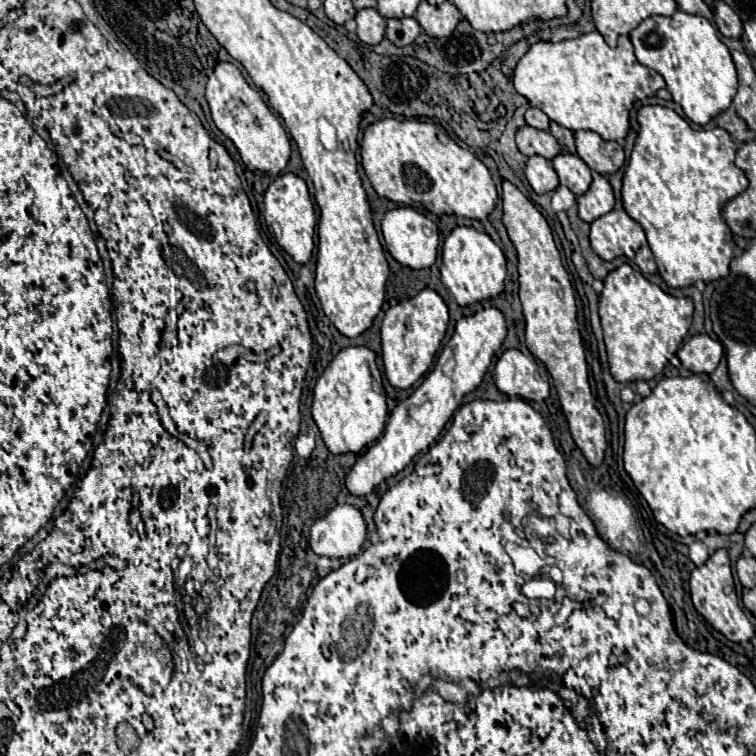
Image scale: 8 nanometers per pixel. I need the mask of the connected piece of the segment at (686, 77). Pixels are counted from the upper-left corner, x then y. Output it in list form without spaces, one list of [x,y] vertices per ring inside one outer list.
[[[675,12],[673,16],[651,16],[647,20],[643,20],[643,24],[639,24],[631,34],[629,34],[633,46],[635,46],[635,56],[637,60],[655,70],[657,74],[663,76],[667,90],[671,92],[673,100],[677,104],[681,104],[685,116],[695,122],[695,124],[707,124],[713,116],[721,114],[723,110],[729,108],[731,100],[735,98],[737,92],[737,72],[735,72],[735,64],[731,60],[731,54],[727,50],[727,46],[719,40],[717,36],[717,28],[703,16],[693,16],[687,12]]]

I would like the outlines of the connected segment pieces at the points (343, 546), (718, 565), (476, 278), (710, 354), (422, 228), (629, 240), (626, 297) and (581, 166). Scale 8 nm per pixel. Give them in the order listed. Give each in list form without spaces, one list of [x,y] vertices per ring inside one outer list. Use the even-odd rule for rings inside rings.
[[[343,504],[317,520],[309,534],[311,550],[329,558],[351,558],[367,540],[367,524],[359,508]]]
[[[717,550],[703,566],[695,568],[691,572],[691,598],[695,604],[695,610],[715,628],[719,630],[727,640],[731,642],[747,642],[753,638],[753,624],[745,618],[743,610],[739,608],[739,600],[735,594],[733,584],[733,572],[731,572],[731,560],[725,550]]]
[[[457,226],[443,242],[441,252],[441,282],[453,294],[459,306],[469,306],[479,300],[495,298],[503,292],[505,280],[505,256],[503,250],[485,234],[473,226]]]
[[[707,334],[691,336],[677,352],[684,368],[695,374],[711,374],[723,356],[723,346],[717,340],[711,340]]]
[[[399,206],[385,214],[381,226],[383,226],[381,230],[385,236],[387,250],[399,264],[419,270],[419,268],[429,268],[437,260],[437,250],[439,250],[437,224],[433,220],[429,220],[425,214],[421,214],[409,206]]]
[[[611,210],[591,222],[589,240],[593,252],[603,260],[613,260],[617,256],[627,256],[631,260],[639,246],[645,244],[645,232],[625,210]]]
[[[629,264],[611,270],[599,294],[599,316],[607,346],[609,370],[617,382],[655,378],[681,346],[693,316],[693,300],[671,296]]]
[[[557,154],[551,162],[559,176],[559,182],[567,186],[575,196],[581,196],[589,190],[591,170],[577,154]]]

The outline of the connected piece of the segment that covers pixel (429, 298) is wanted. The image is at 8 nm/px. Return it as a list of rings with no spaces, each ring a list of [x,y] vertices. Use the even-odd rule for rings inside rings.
[[[425,288],[417,296],[399,302],[397,306],[389,308],[385,312],[383,324],[381,324],[381,344],[383,344],[383,364],[385,364],[385,376],[395,388],[409,388],[413,386],[427,370],[431,368],[435,354],[441,346],[441,340],[445,336],[449,322],[447,304],[443,298],[431,290]]]

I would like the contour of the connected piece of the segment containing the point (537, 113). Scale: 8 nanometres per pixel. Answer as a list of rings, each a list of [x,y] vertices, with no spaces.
[[[527,108],[525,112],[525,122],[533,128],[539,128],[539,130],[549,130],[549,116],[539,110],[539,108]]]

